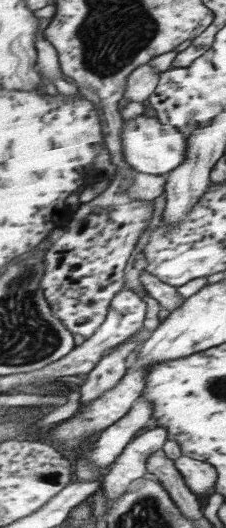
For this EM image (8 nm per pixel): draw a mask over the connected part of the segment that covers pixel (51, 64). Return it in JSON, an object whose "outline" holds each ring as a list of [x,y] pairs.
{"outline":[[[39,19],[39,33],[37,36],[38,40],[38,52],[40,52],[40,56],[38,56],[38,64],[40,64],[40,72],[42,74],[46,74],[46,76],[50,76],[52,78],[52,82],[58,86],[58,90],[62,92],[62,94],[78,94],[78,88],[74,86],[74,80],[70,80],[70,82],[66,82],[66,78],[64,78],[63,70],[60,70],[60,62],[58,62],[58,52],[56,52],[56,48],[50,44],[50,41],[45,37],[45,30],[49,27],[51,23],[51,19]]]}

